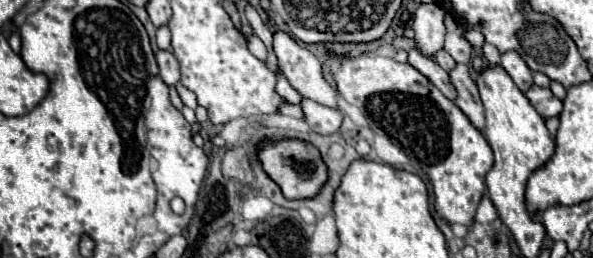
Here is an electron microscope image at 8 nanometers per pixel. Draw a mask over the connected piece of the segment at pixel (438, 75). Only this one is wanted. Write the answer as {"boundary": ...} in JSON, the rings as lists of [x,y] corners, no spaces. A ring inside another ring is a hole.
{"boundary":[[[411,49],[411,51],[409,51],[409,63],[411,63],[419,73],[423,73],[447,99],[451,99],[451,101],[457,99],[457,89],[453,87],[449,73],[443,71],[433,59],[421,57],[421,53],[417,53],[417,49]]]}

